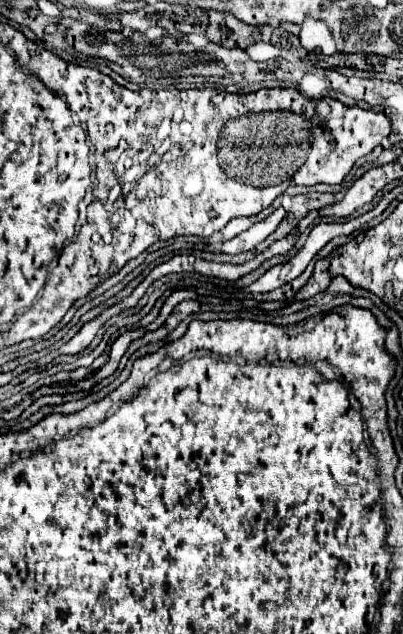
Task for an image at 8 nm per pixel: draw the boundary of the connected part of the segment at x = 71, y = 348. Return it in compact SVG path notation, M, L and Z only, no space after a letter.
M103 310L97 318L85 322L83 328L81 328L69 342L65 342L65 344L61 346L59 354L79 354L79 352L83 352L83 350L91 344L91 340L95 338L97 330L99 330L113 314L117 314L117 310Z

